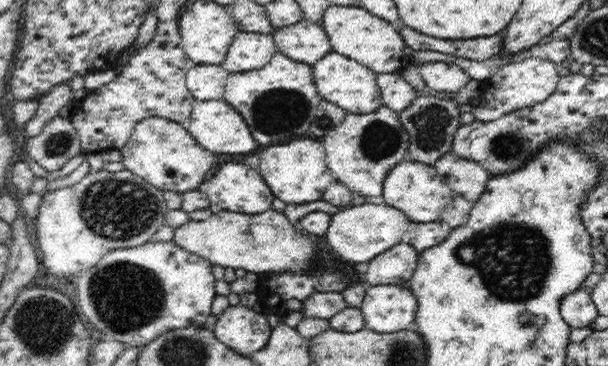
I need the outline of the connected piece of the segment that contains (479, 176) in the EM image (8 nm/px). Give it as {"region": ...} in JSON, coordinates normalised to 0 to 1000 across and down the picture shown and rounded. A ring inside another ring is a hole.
{"region":[[[748,418],[719,434],[714,456],[722,484],[748,525],[778,555],[791,544],[803,495],[811,484],[781,440],[750,426]]]}

